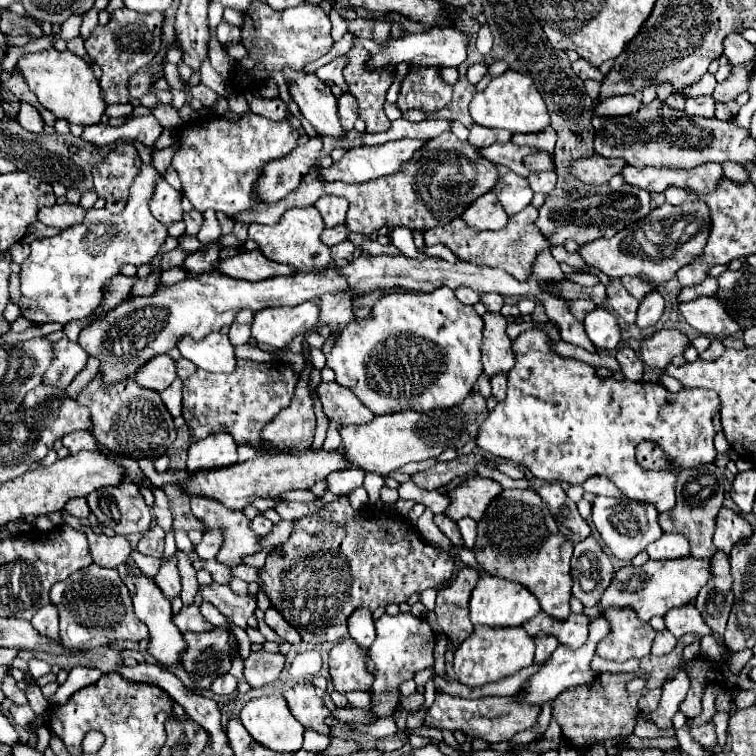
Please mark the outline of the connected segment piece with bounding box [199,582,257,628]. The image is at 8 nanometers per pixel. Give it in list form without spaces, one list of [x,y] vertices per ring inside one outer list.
[[[213,582],[209,586],[199,586],[199,594],[205,602],[219,608],[219,612],[223,616],[233,618],[233,622],[241,628],[247,626],[247,618],[257,608],[253,596],[237,596],[229,586],[223,586],[217,582]]]

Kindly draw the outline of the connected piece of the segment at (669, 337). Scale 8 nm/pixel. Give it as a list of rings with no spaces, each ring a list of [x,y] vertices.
[[[659,330],[641,344],[641,360],[649,368],[665,368],[671,360],[685,352],[689,340],[679,330]]]

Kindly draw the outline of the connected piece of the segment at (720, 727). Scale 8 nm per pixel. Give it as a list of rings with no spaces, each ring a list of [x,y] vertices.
[[[729,712],[715,714],[715,716],[711,718],[711,722],[713,722],[713,726],[715,726],[717,736],[723,740],[723,738],[725,738],[725,730],[727,730],[727,722],[729,722]]]

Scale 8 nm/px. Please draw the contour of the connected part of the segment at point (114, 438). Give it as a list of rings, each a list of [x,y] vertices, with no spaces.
[[[127,378],[115,386],[101,388],[99,380],[91,380],[77,396],[77,402],[91,410],[93,436],[103,446],[129,454],[131,458],[157,460],[175,442],[175,426],[171,414],[161,402],[161,396],[153,390],[143,390],[133,378]]]

